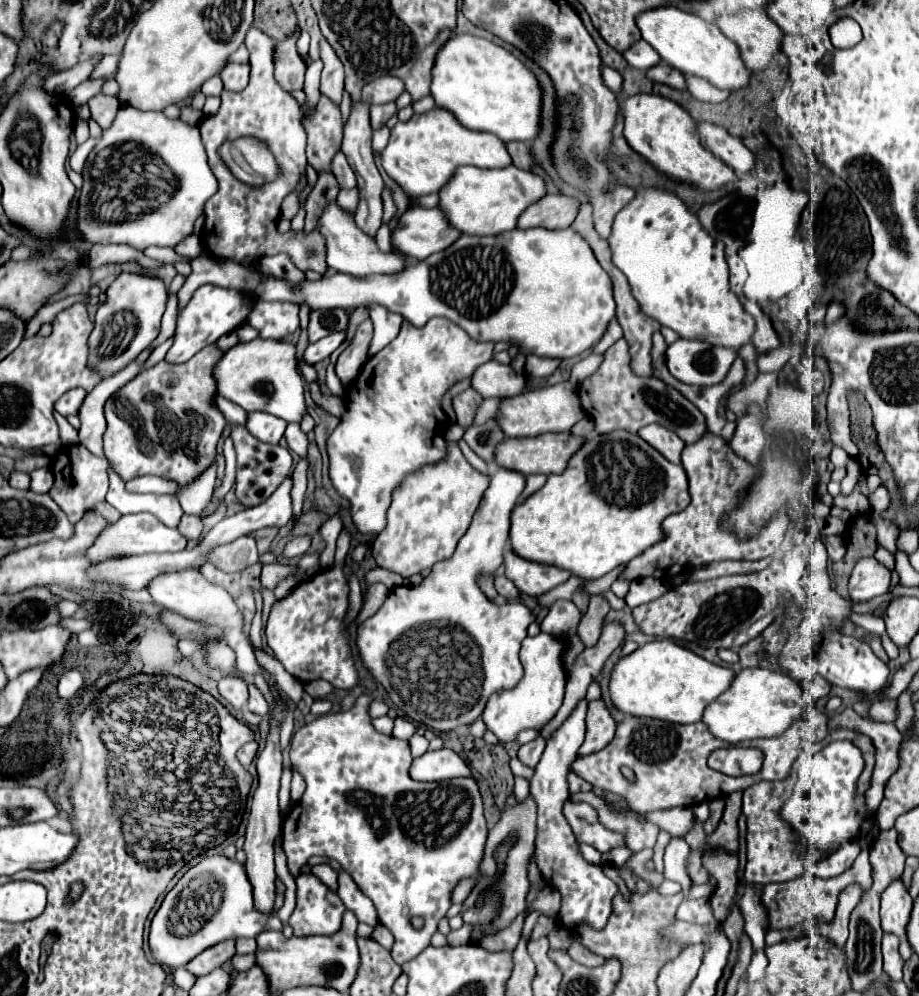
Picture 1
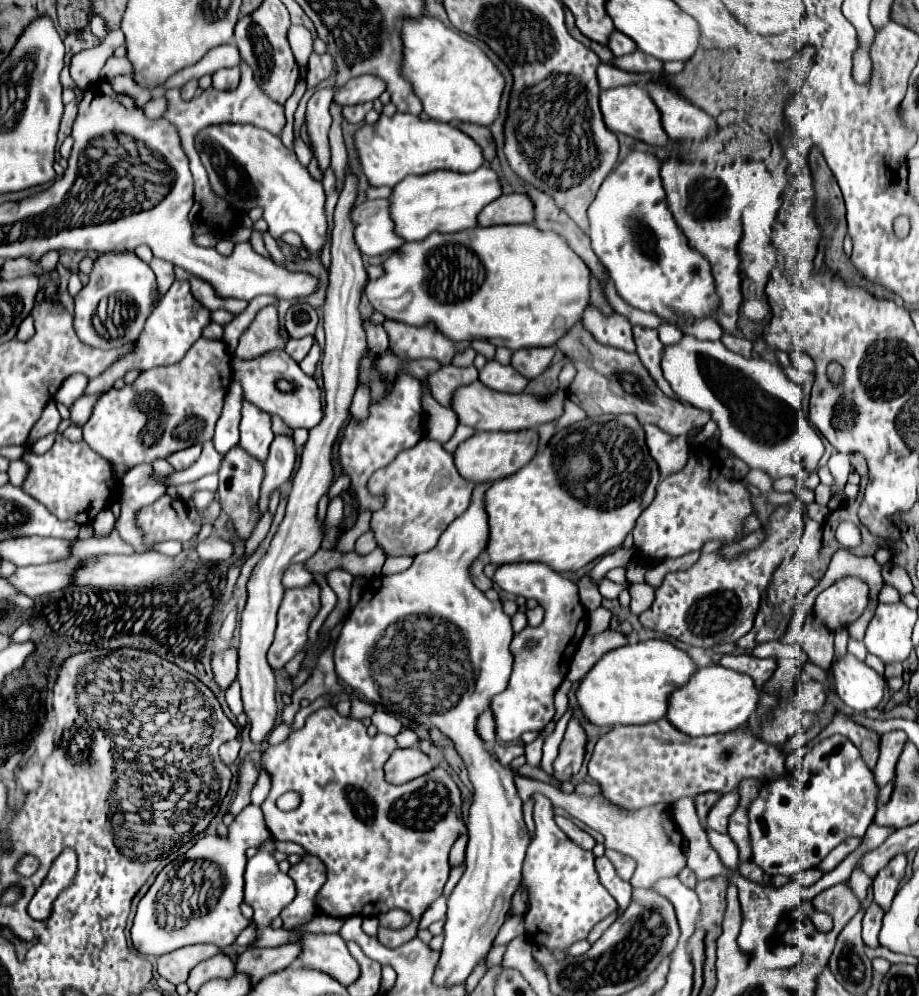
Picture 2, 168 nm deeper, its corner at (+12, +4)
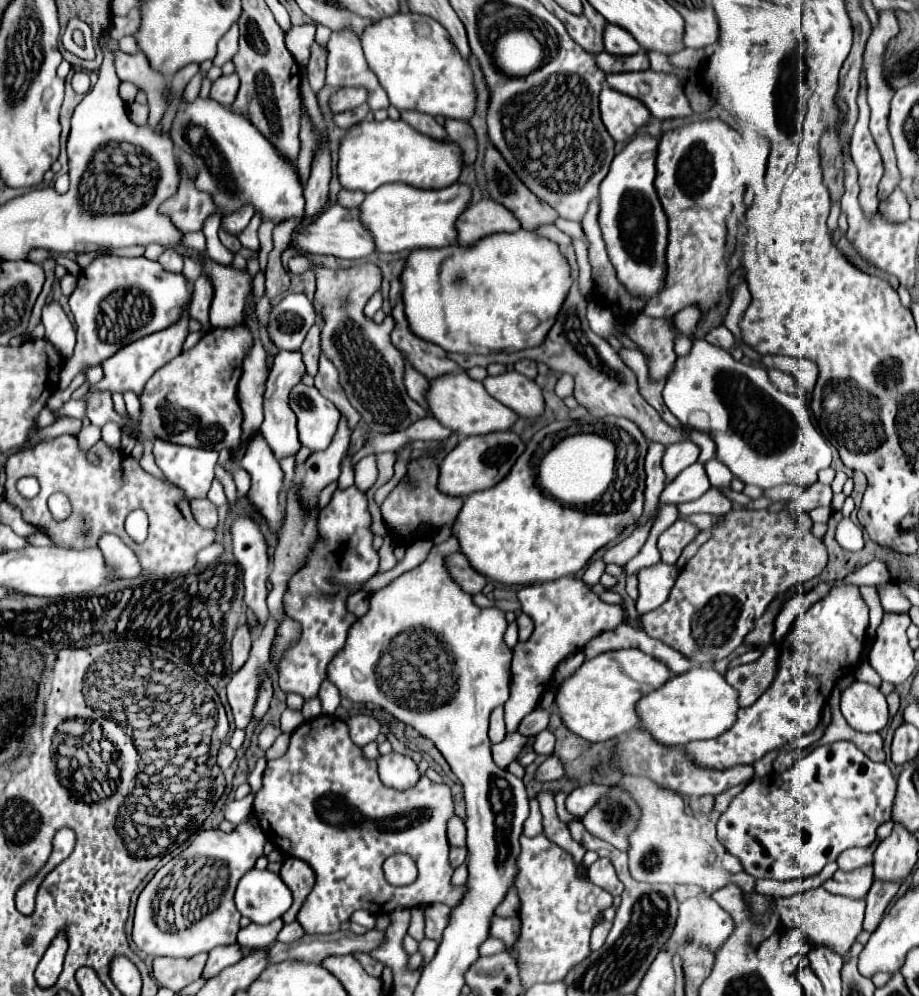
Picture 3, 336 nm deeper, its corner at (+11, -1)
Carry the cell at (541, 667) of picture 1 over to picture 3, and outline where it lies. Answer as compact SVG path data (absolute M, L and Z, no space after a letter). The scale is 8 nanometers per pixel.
M574 577L524 585L518 591L518 601L522 603L522 611L534 619L534 633L528 641L520 641L514 647L512 687L504 711L508 733L518 731L522 719L538 707L546 685L552 681L554 671L564 661L564 657L584 649L592 637L618 627L624 619L622 605L604 603L594 591L590 591L580 579Z

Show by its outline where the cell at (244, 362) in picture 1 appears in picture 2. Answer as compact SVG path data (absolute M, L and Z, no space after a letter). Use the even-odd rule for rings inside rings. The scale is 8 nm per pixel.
M271 350L253 360L239 360L233 356L231 366L233 366L233 380L241 382L245 400L249 400L251 404L259 406L265 412L279 414L291 430L295 430L295 428L311 430L323 420L325 412L321 406L321 390L319 390L317 382L311 376L305 376L305 372L299 368L299 364L295 360L291 360L291 356L287 356L283 350ZM279 380L287 380L291 384L289 390L285 390L285 392L279 390L277 388Z

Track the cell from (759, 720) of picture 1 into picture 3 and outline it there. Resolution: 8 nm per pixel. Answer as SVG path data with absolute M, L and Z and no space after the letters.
M692 667L640 701L640 727L650 731L656 741L680 747L690 741L720 737L736 723L738 709L738 691L724 679L724 675L710 667Z

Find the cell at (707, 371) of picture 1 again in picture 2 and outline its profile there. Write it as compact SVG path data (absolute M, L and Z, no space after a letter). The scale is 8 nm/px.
M683 336L679 344L665 348L663 374L679 402L711 414L711 420L715 420L719 428L721 446L727 448L735 458L743 460L749 468L763 470L773 480L785 476L803 480L817 470L821 456L825 454L823 440L803 414L801 386L791 382L779 366L761 358L743 358L727 350L719 340L697 340L693 336Z

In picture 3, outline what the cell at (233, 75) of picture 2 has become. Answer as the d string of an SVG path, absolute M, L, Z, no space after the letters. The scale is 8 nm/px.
M236 73L232 75L222 75L218 77L214 83L212 83L212 89L210 89L210 97L214 101L218 101L220 105L224 107L230 107L238 95L238 89L240 89L240 79L236 77Z

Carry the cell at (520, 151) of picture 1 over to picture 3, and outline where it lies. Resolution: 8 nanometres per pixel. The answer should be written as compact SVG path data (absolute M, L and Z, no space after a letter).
M446 119L446 133L448 133L448 137L452 137L452 141L460 143L466 165L472 165L478 157L478 141L476 141L476 133L474 133L472 125L466 121Z

